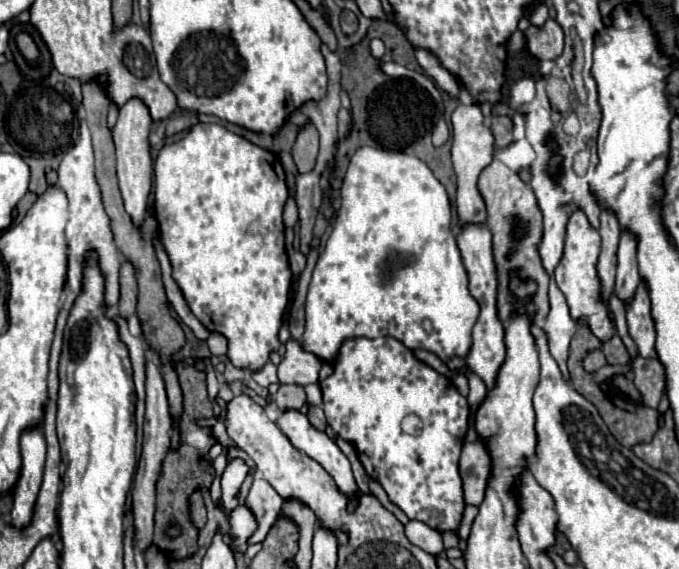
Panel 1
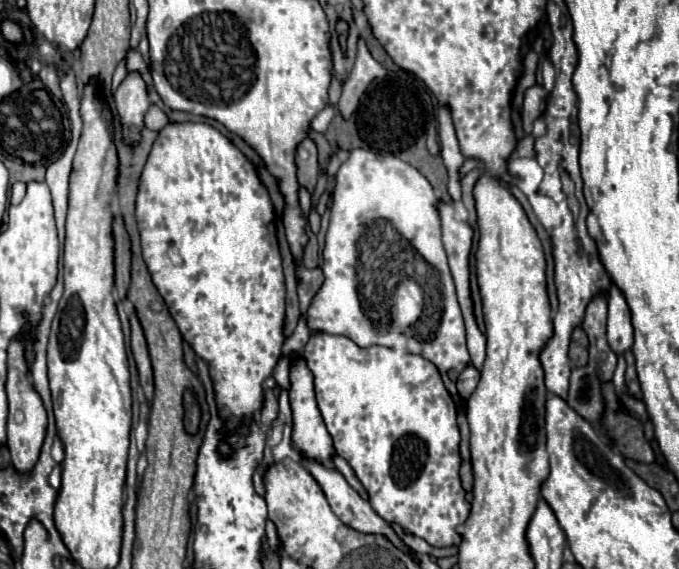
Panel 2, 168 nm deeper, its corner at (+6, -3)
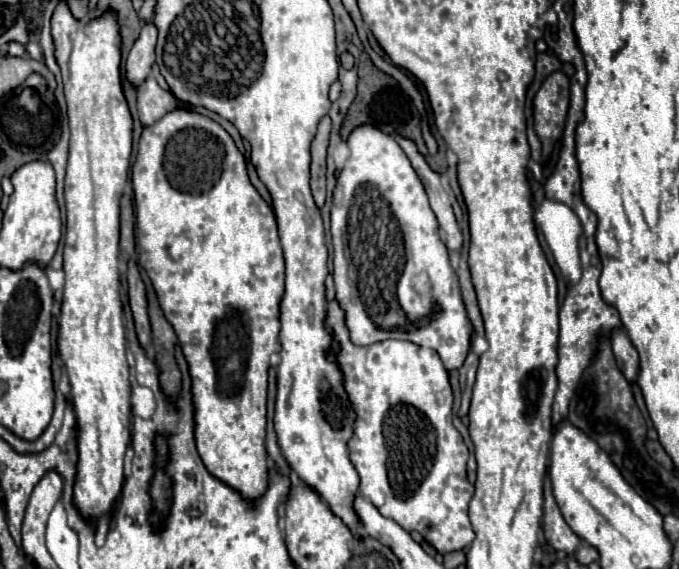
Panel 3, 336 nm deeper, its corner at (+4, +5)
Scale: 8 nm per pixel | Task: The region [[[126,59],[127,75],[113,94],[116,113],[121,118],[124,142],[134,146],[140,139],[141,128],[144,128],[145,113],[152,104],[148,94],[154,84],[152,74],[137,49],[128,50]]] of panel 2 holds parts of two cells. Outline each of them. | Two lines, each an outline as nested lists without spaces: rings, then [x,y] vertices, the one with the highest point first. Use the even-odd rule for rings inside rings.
[[[130,49],[128,53],[126,53],[126,59],[126,69],[128,69],[128,72],[137,71],[138,73],[142,73],[143,80],[146,81],[148,90],[152,91],[154,88],[154,84],[152,84],[152,74],[148,72],[148,68],[141,53],[139,53],[137,49]]]
[[[127,72],[125,79],[113,94],[116,113],[121,118],[124,142],[131,146],[137,145],[141,128],[144,128],[143,118],[152,104],[142,73]]]

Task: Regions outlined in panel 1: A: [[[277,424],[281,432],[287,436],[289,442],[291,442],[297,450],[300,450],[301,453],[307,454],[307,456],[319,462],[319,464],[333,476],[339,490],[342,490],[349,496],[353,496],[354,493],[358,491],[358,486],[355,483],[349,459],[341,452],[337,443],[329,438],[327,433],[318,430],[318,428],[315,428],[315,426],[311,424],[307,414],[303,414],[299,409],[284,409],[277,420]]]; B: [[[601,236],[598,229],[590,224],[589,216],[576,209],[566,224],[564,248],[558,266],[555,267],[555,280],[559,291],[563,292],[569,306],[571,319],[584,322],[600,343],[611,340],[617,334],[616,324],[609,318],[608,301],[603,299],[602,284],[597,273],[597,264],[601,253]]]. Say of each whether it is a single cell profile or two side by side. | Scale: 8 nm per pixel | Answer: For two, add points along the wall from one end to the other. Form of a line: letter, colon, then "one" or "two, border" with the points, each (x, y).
A: one
B: one

